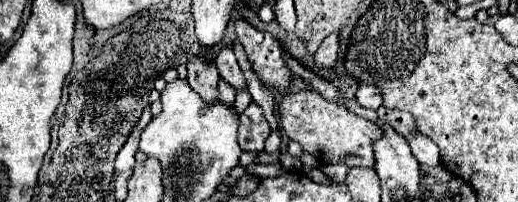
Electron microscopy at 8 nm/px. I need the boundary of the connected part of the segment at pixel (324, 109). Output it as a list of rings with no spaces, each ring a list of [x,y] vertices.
[[[302,90],[296,94],[284,96],[280,102],[280,118],[282,126],[290,140],[300,142],[304,152],[310,152],[318,158],[320,164],[346,164],[360,168],[374,168],[376,158],[372,144],[382,138],[382,130],[378,124],[352,114],[346,106],[324,100],[318,92]]]

